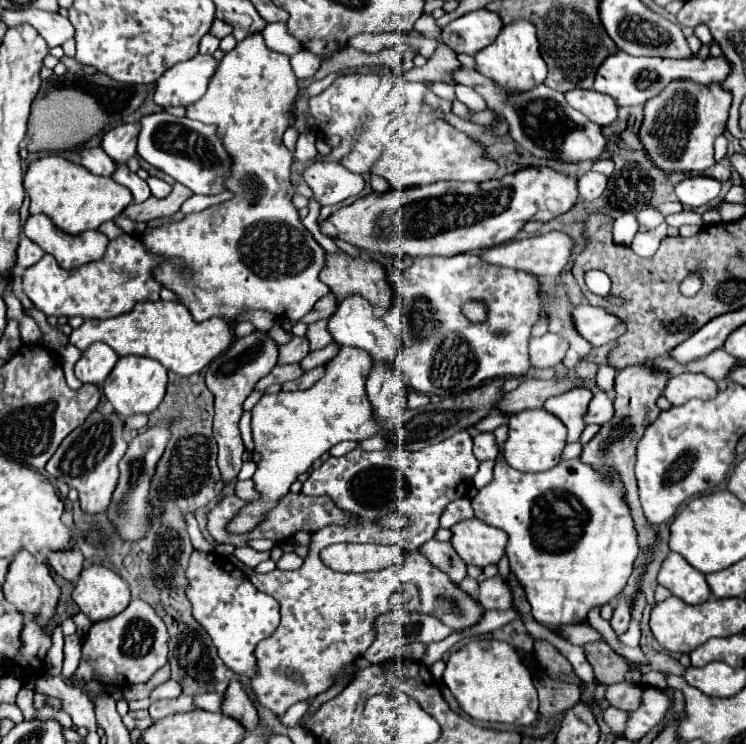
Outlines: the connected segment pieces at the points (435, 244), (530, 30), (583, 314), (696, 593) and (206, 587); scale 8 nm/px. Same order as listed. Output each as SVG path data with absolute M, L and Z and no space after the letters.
M526 167L518 173L484 183L440 181L404 191L370 193L356 203L338 209L320 229L328 237L344 239L360 249L426 257L458 255L502 245L528 223L550 221L570 211L578 199L576 177L550 167Z
M516 21L516 23L506 25L502 29L502 33L498 35L498 39L490 47L476 53L474 61L476 61L474 69L480 75L494 79L494 83L498 83L498 91L510 91L510 93L534 89L536 85L544 83L546 73L548 73L546 63L538 51L536 27L530 21Z
M578 305L572 309L572 315L578 333L594 347L614 343L622 333L626 333L626 323L602 307Z
M674 551L662 563L658 583L670 589L676 597L680 597L684 603L690 603L690 605L698 605L712 597L706 577L694 567L690 567L686 559L682 559L682 555Z
M192 551L186 579L186 597L190 599L192 615L212 637L212 643L216 645L218 655L226 667L248 679L256 677L258 665L254 661L254 650L259 641L272 635L280 624L279 603L270 595L258 591L244 575L244 571L238 569L228 557L214 551Z

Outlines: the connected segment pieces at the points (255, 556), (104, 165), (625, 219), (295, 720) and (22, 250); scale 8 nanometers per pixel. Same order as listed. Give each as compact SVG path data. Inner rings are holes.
M240 547L240 549L236 549L236 551L234 551L234 555L236 555L244 565L248 565L248 567L252 567L252 569L254 569L260 561L266 561L266 559L270 557L270 553L268 553L268 551L260 553L260 551L252 549L252 547Z
M100 147L80 151L80 163L88 171L92 171L94 175L102 175L102 177L110 177L114 173L114 167L116 167L114 161Z
M623 213L613 223L613 239L618 244L629 246L638 232L639 224L636 214Z
M298 701L298 703L294 703L294 705L284 713L284 717L280 719L280 723L282 723L284 727L298 727L298 723L300 723L300 719L304 717L308 705L310 705L310 701Z
M28 237L20 239L20 245L18 245L18 267L20 269L26 269L26 267L38 263L42 259L42 255L44 255L44 251L34 241L30 241Z

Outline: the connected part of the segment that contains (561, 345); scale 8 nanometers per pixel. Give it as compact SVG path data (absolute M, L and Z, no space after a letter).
M546 333L544 337L530 341L530 363L536 369L552 369L562 363L566 355L566 339L554 333Z

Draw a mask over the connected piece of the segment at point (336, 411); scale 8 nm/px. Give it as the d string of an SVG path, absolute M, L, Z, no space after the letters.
M340 347L338 355L326 365L322 379L318 383L314 383L310 389L280 391L274 395L264 395L258 401L258 405L252 409L252 433L254 433L256 451L262 453L262 461L258 463L252 481L254 481L254 489L258 491L260 497L250 501L248 505L244 505L238 511L238 515L234 515L234 519L230 519L226 531L232 531L236 535L254 531L258 527L258 523L262 519L266 519L266 515L272 511L272 507L276 507L279 500L288 495L290 485L298 479L298 475L306 473L312 467L312 463L322 453L326 453L332 445L336 445L340 441L362 441L362 439L376 435L376 431L382 427L382 423L378 423L378 419L374 419L374 409L370 407L368 395L364 391L364 383L370 373L370 361L372 359L370 359L370 355L366 355L366 351L358 351L356 347Z

